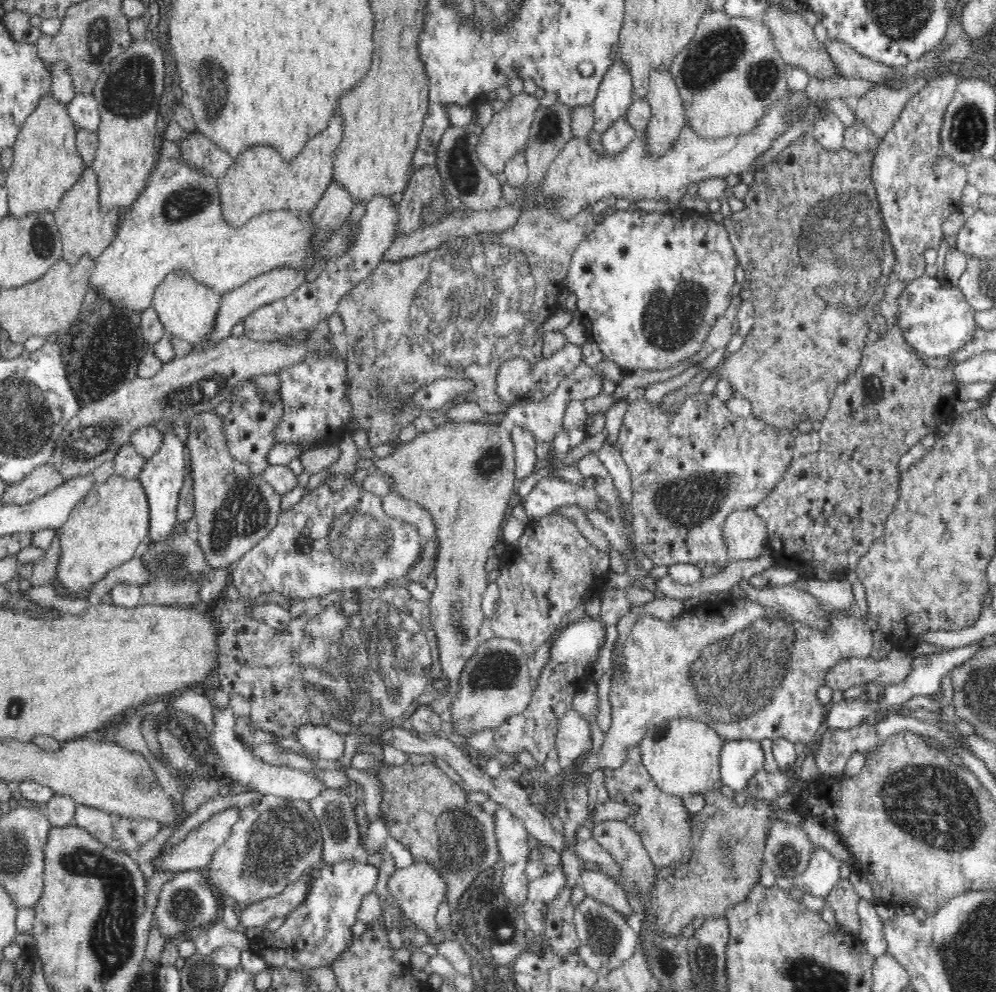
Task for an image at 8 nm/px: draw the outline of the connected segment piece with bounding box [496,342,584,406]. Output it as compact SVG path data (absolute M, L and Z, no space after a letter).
M568 342L564 348L558 350L556 354L552 354L550 358L542 358L536 366L529 366L521 358L504 362L503 366L500 366L500 376L496 378L496 381L499 382L499 395L505 402L509 403L509 406L539 402L548 394L556 391L559 382L568 373L576 370L582 363L582 356L584 356L582 347Z

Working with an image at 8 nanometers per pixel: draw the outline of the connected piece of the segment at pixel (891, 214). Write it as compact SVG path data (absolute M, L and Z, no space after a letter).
M958 71L952 74L940 74L931 78L928 84L910 98L900 118L894 122L892 130L879 141L871 160L871 177L880 202L881 216L888 229L889 240L896 250L896 264L893 268L894 276L899 282L908 284L912 279L924 275L927 263L923 258L924 250L940 248L940 240L945 232L942 228L943 220L949 219L950 214L960 208L962 186L966 184L967 174L964 167L955 167L939 151L939 126L944 111L953 99L955 88L959 82Z

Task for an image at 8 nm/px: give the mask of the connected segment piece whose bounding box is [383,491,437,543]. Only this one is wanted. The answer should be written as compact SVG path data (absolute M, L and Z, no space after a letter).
M389 492L384 499L384 511L388 516L398 517L406 522L414 524L420 532L423 543L433 539L437 534L437 525L434 523L432 513L428 512L428 508L422 507L422 504L406 499L398 492Z

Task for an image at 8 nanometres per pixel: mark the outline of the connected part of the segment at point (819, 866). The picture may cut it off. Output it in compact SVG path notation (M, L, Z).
M813 846L812 849L806 871L797 878L777 877L775 884L779 888L787 891L795 888L803 893L822 898L830 894L840 880L841 862L822 846Z

